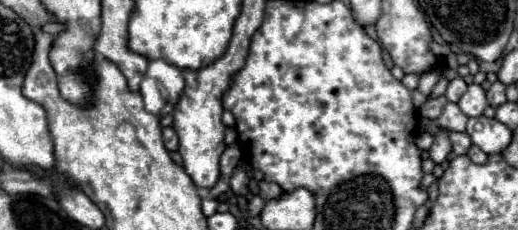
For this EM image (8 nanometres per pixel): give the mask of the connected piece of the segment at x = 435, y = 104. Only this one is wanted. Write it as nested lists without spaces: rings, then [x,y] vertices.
[[[438,96],[438,98],[428,98],[422,108],[420,108],[420,116],[422,118],[438,118],[442,114],[442,108],[448,100],[444,96]]]

